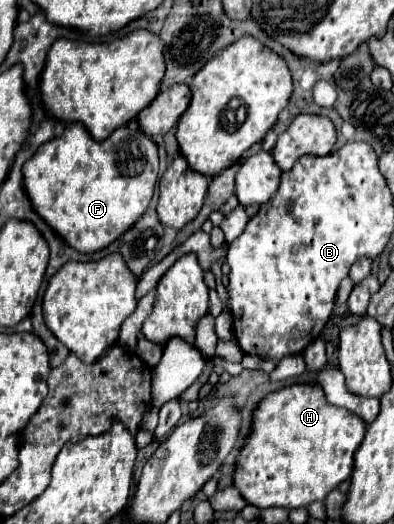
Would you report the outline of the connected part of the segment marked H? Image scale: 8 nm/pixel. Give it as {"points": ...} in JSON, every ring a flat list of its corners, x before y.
{"points":[[291,384,263,398,253,414,253,430,237,458,233,476,241,496,257,508,305,508,311,502,323,502,353,472,353,454,365,438,367,424,357,414,327,402,319,384]]}

